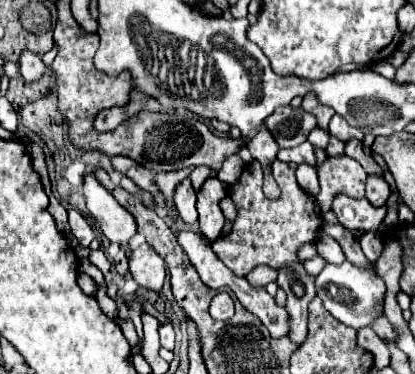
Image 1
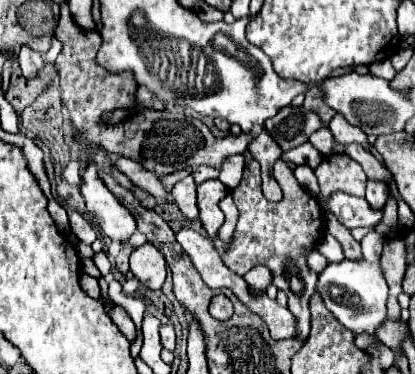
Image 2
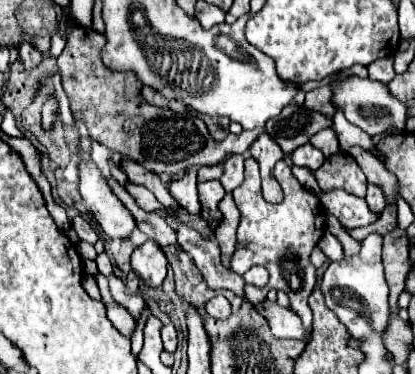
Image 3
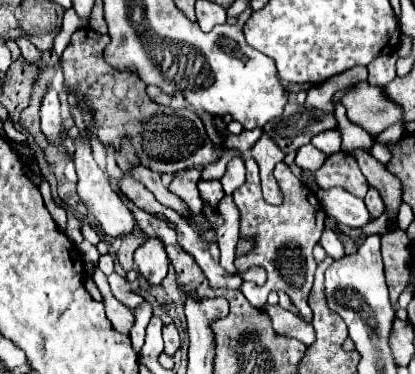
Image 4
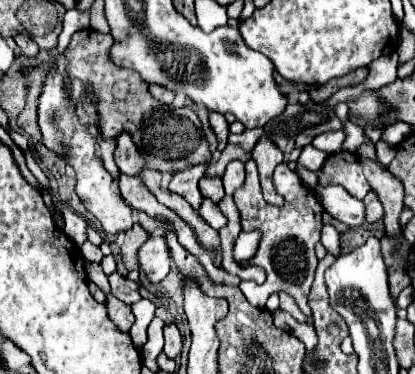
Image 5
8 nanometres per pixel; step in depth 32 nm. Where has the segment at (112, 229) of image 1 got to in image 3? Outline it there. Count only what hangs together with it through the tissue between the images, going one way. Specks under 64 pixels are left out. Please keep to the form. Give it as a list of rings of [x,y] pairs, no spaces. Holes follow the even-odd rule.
[[[80,148],[78,152],[78,176],[78,192],[104,234],[108,238],[128,238],[136,228],[134,218],[108,186],[108,180],[94,164],[90,150]]]

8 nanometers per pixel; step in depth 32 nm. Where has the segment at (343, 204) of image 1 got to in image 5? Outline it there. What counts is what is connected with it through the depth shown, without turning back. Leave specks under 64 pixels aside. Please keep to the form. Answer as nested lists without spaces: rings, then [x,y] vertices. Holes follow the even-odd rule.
[[[330,184],[330,186],[316,186],[314,190],[318,202],[324,206],[324,210],[338,222],[346,226],[360,226],[364,224],[364,204],[362,200],[356,200],[350,196],[342,186]]]

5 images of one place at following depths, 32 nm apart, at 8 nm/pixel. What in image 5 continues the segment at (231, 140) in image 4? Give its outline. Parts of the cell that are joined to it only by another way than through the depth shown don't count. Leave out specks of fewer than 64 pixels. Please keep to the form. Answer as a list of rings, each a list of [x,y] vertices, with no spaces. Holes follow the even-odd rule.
[[[252,128],[252,130],[244,130],[242,134],[230,134],[230,138],[228,138],[228,142],[234,142],[234,144],[240,144],[246,152],[250,152],[254,146],[256,146],[256,142],[260,140],[260,136],[264,134],[264,130],[262,128]]]

